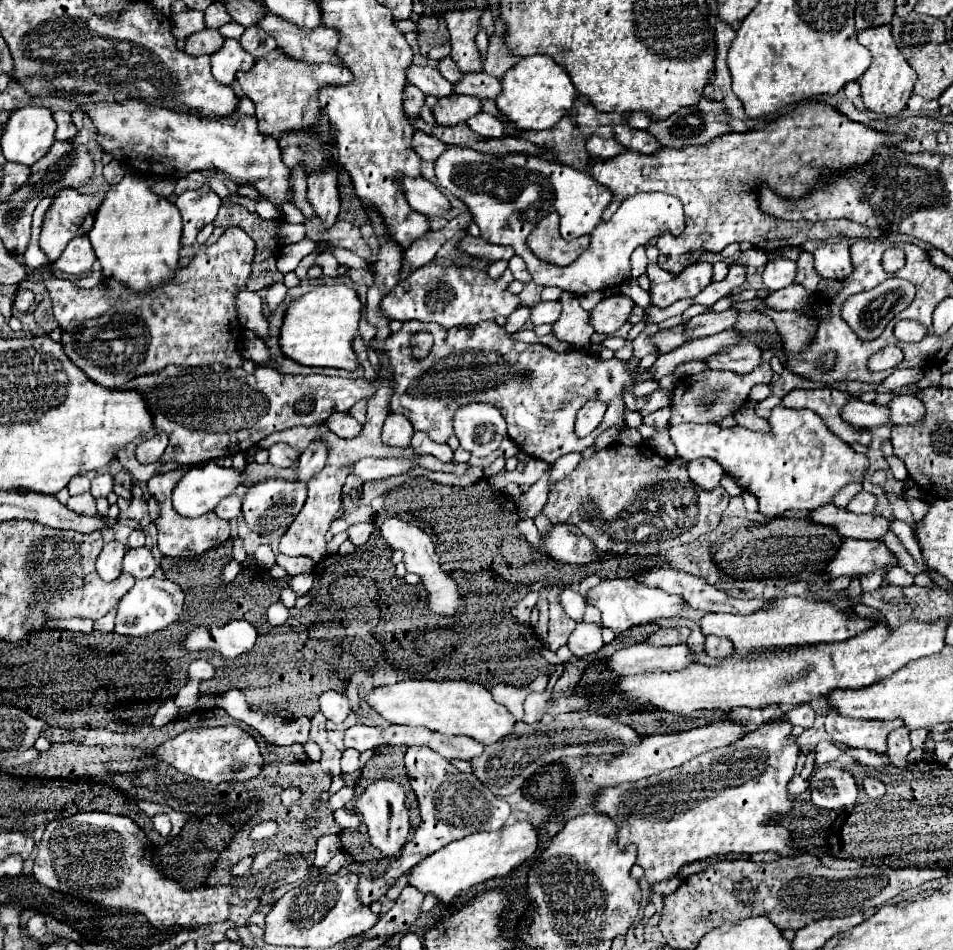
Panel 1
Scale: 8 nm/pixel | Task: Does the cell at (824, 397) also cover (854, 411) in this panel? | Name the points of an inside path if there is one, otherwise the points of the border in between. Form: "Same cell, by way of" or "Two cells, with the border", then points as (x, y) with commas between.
Two cells, with the border (860, 399), (854, 399), (852, 402), (849, 402), (843, 408), (841, 416), (843, 420), (855, 426), (869, 429)

